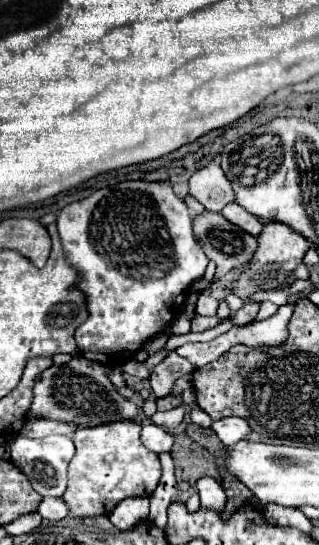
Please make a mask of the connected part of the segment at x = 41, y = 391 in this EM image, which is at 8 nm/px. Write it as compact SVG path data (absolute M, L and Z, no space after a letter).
M74 356L68 364L50 366L42 372L42 380L34 386L34 402L28 410L28 418L76 422L78 426L96 426L102 422L132 418L136 420L140 408L124 400L114 384L106 376L106 366L92 364L84 356Z

